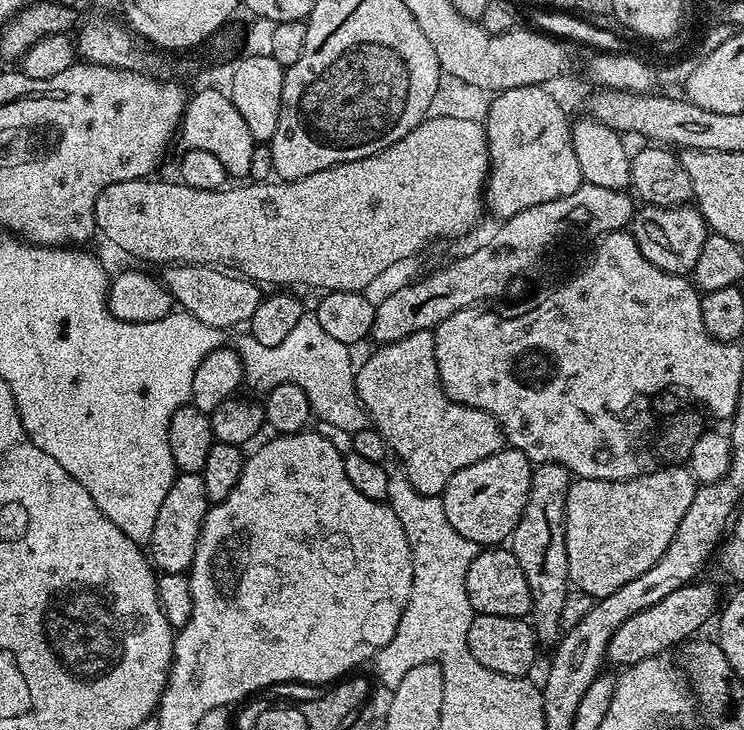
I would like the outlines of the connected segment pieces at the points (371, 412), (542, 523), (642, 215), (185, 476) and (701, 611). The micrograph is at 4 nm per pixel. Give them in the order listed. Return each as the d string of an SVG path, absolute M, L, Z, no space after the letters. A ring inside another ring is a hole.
M415 332L398 342L379 345L377 352L357 367L354 372L356 393L366 410L371 427L382 434L388 443L391 455L400 459L404 467L403 479L427 496L440 496L446 482L458 474L458 470L466 470L466 466L474 466L474 462L482 462L482 458L490 458L490 454L505 447L506 437L497 422L486 410L478 410L474 406L454 403L444 393L438 378L438 362L434 358L434 338L432 332Z
M541 464L533 467L530 494L522 510L522 518L510 537L510 551L518 558L522 574L526 574L526 586L530 586L532 610L530 623L536 632L537 645L553 645L562 634L560 619L568 604L568 563L566 562L566 494L573 477L561 464Z
M650 204L637 207L632 217L630 231L632 237L638 242L638 250L642 250L642 254L646 254L646 262L654 262L654 266L658 266L658 270L666 270L670 274L679 276L691 273L693 266L698 262L698 254L702 254L702 242L706 242L706 238L710 235L704 215L695 206L659 208Z
M180 472L176 481L170 486L170 494L166 494L166 499L158 509L158 518L154 521L154 534L150 541L151 563L161 573L187 573L191 569L202 522L206 518L209 507L208 495L204 493L203 475L198 472Z
M693 582L674 590L674 594L666 594L662 602L654 602L654 606L646 606L646 610L638 610L614 634L608 643L607 663L617 664L617 669L629 668L631 664L642 662L646 658L654 658L667 653L667 648L683 645L689 638L695 637L696 632L708 619L713 619L718 605L721 603L720 596L712 584L700 584Z

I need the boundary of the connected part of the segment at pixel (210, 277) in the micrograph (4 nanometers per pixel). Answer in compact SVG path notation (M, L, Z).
M173 264L163 272L162 283L173 301L198 318L198 322L206 322L206 326L231 330L239 324L247 325L262 299L261 285L257 281L207 264Z

